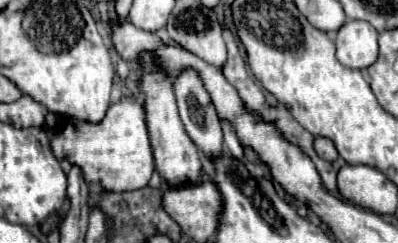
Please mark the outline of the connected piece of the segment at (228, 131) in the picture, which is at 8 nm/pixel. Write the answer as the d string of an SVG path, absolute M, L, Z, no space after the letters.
M222 119L220 125L222 125L222 131L224 131L224 147L226 147L226 151L232 153L234 157L242 159L242 145L240 145L234 129L232 129L232 123L228 119Z

